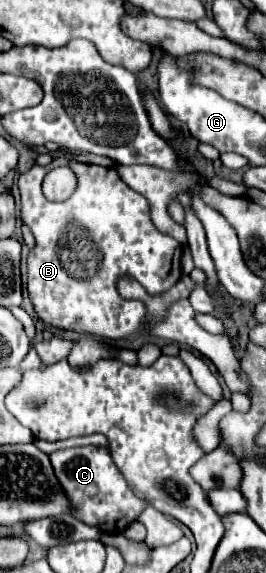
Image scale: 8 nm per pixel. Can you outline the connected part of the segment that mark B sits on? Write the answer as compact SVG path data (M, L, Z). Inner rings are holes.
M56 157L50 165L34 165L20 175L20 219L32 229L36 245L28 253L28 295L36 315L50 327L90 333L104 339L122 337L160 337L164 341L184 343L208 357L218 373L224 377L232 393L250 395L248 375L244 375L240 361L226 335L212 335L194 321L196 311L188 299L174 303L162 323L144 323L146 305L138 299L124 299L116 291L116 281L122 275L132 275L142 283L146 293L158 295L168 291L182 273L180 255L182 245L160 233L150 219L146 197L130 189L116 169L80 163L70 157ZM68 165L78 177L78 187L70 199L52 203L42 195L42 179L46 171Z

